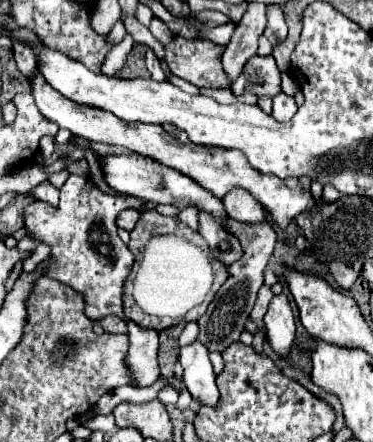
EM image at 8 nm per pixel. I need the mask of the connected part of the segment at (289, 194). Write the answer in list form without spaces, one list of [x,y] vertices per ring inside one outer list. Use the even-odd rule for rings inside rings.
[[[37,70],[29,78],[29,84],[31,84],[31,94],[33,94],[35,104],[41,110],[41,114],[47,120],[59,124],[59,128],[67,128],[71,134],[87,138],[91,142],[115,144],[115,146],[129,148],[137,154],[155,158],[157,162],[161,162],[169,168],[175,168],[181,174],[193,178],[199,186],[213,192],[217,198],[223,198],[229,192],[229,188],[233,188],[233,186],[243,186],[269,210],[269,214],[275,218],[277,226],[281,226],[281,228],[285,228],[297,214],[309,210],[315,204],[311,192],[303,190],[297,178],[283,180],[277,176],[261,174],[247,164],[247,158],[239,150],[199,146],[199,144],[181,144],[175,136],[167,134],[163,130],[163,126],[143,124],[143,122],[127,122],[127,120],[121,120],[101,108],[85,108],[81,104],[73,104],[73,100],[65,100],[65,96],[61,96],[55,88],[49,88],[49,84],[45,84],[45,80],[41,80],[41,72],[37,72]]]

